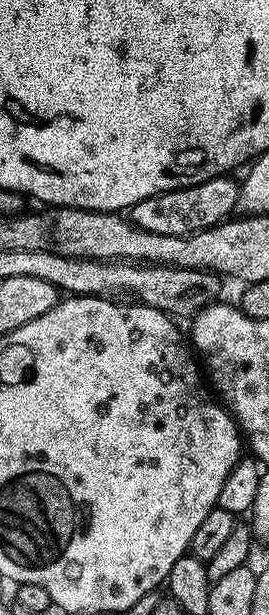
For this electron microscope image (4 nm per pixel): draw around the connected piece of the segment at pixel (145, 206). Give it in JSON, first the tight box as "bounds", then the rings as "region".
{"bounds":[130,176,240,236],"region":[[[221,176],[190,188],[178,188],[138,200],[138,204],[132,206],[130,217],[138,228],[146,228],[146,232],[158,232],[161,236],[186,236],[229,221],[237,213],[239,204],[240,182],[232,179],[232,176]]]}

